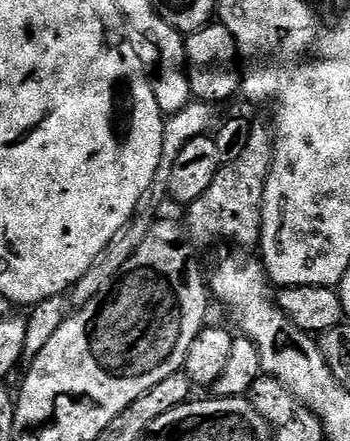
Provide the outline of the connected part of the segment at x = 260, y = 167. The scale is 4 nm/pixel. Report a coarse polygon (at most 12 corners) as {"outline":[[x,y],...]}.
{"outline":[[255,123],[240,156],[188,205],[199,245],[262,238],[274,133]]}

